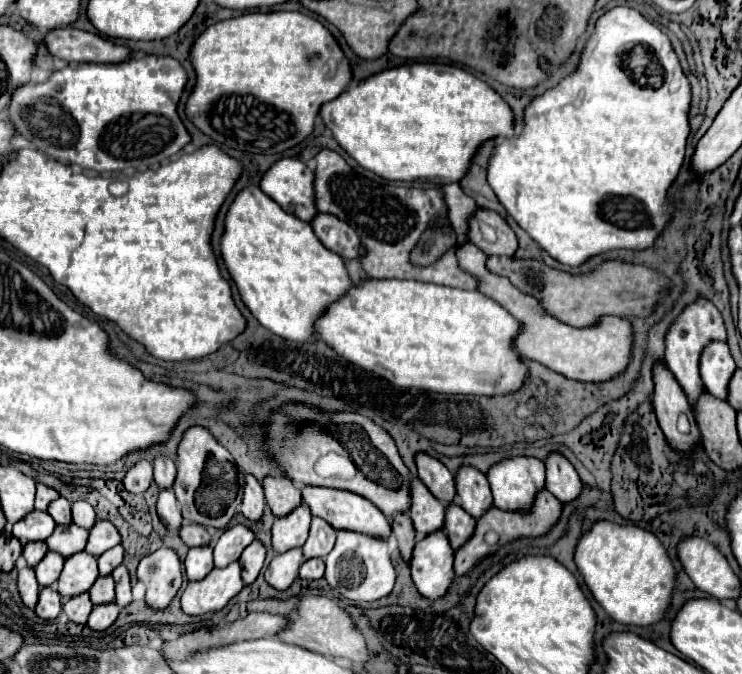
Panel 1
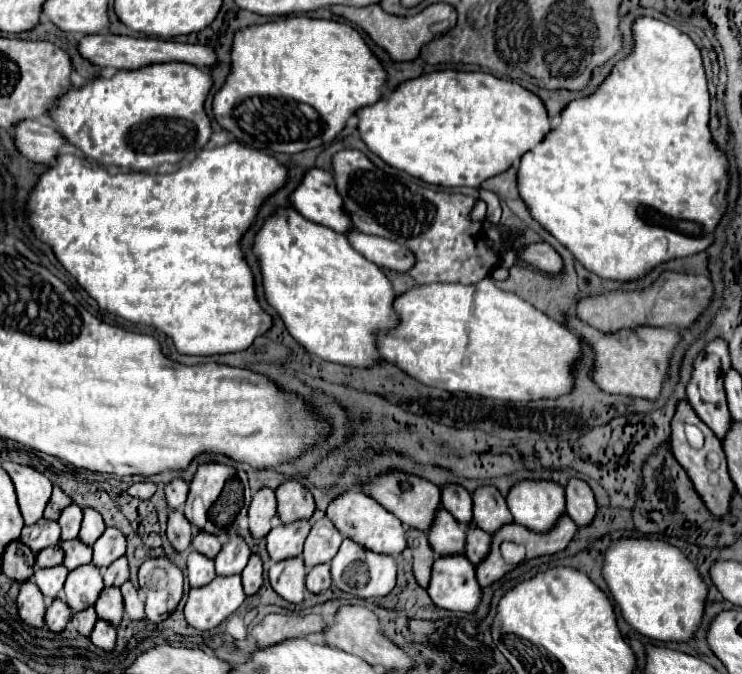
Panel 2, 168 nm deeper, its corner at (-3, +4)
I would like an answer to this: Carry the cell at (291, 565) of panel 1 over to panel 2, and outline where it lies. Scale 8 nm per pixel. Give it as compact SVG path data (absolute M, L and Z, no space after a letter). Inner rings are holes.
M302 558L282 560L270 568L270 584L278 596L290 604L302 604L306 598L306 566Z

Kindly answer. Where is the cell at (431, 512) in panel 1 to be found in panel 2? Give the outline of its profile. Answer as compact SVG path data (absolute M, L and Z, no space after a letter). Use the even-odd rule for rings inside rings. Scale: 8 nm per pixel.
M440 508L436 514L436 524L428 530L428 540L438 556L458 556L464 554L466 528L456 524L456 520Z

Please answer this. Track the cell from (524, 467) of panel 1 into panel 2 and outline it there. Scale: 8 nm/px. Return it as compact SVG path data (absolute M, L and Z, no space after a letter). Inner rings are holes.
M518 482L506 502L514 522L532 532L552 530L560 516L566 514L564 488L554 482Z

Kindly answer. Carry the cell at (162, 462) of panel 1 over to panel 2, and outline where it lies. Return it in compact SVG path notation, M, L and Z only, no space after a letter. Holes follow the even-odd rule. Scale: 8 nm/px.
M176 478L166 486L166 502L170 510L180 510L186 504L186 498L188 498L188 484L182 478Z

